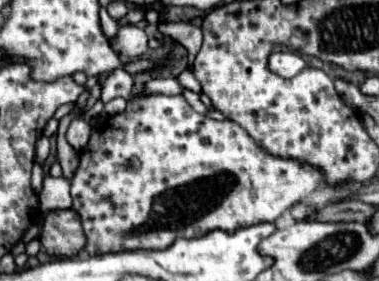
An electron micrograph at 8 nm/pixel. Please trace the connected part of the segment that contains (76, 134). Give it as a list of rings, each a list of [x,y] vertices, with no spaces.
[[[72,119],[70,127],[68,127],[68,133],[66,133],[66,139],[68,143],[76,149],[76,151],[82,151],[90,139],[90,125],[84,121],[84,119]]]

